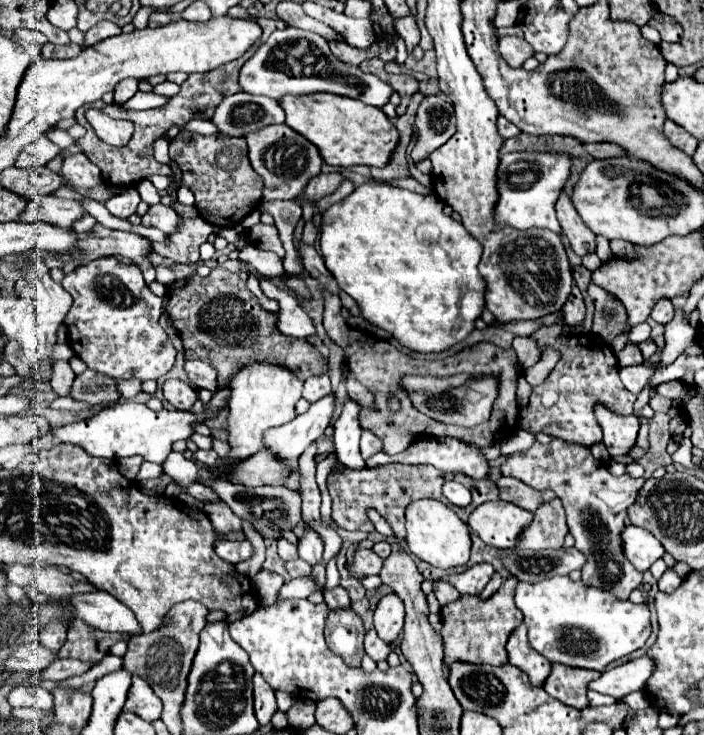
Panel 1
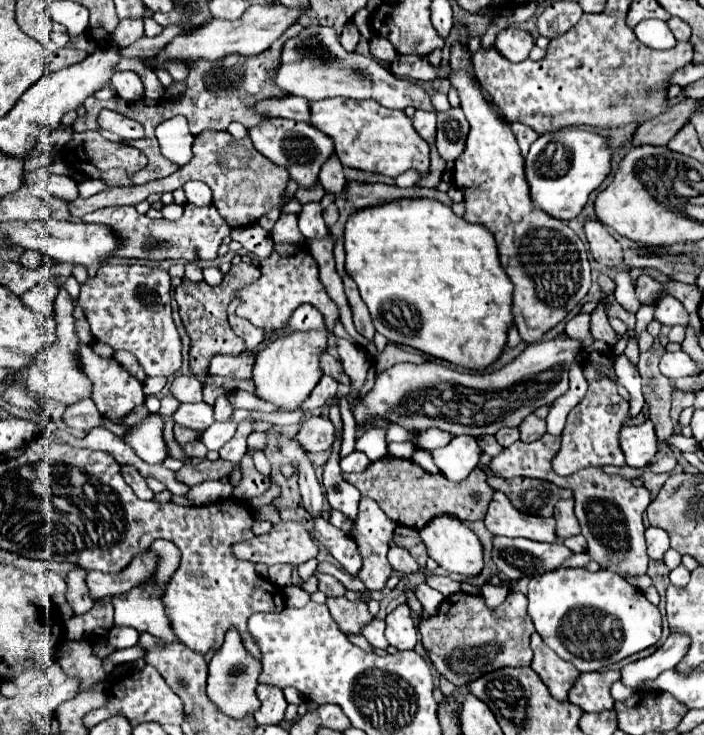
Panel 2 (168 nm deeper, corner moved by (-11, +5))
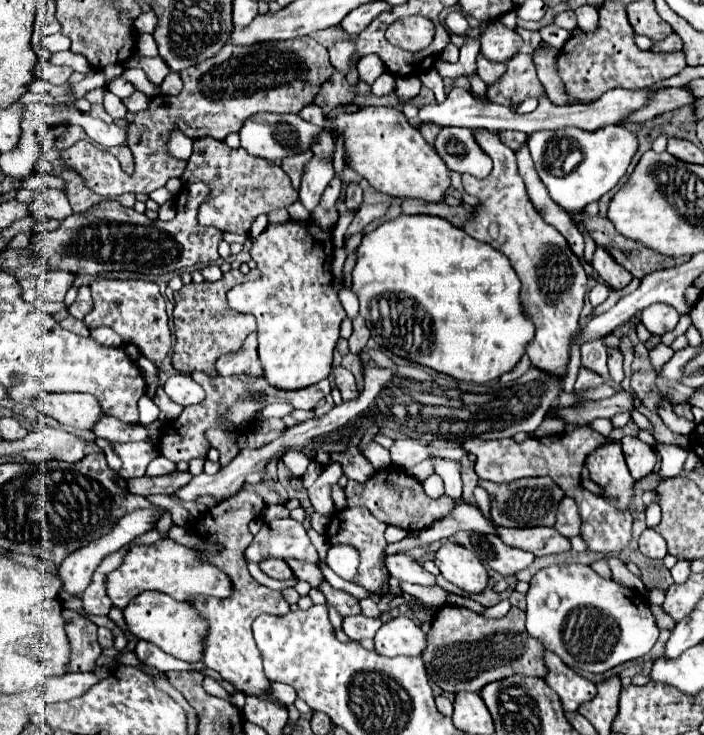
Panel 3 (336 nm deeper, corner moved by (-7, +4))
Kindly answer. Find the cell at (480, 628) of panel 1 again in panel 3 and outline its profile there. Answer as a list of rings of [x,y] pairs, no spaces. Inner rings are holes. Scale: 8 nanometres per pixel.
[[[444,604],[432,620],[428,648],[422,652],[430,680],[444,692],[456,694],[462,690],[480,692],[486,684],[514,674],[546,678],[548,670],[544,666],[544,646],[540,646],[540,642],[524,630],[524,622],[526,616],[520,608],[512,608],[500,620],[488,620],[468,608]]]

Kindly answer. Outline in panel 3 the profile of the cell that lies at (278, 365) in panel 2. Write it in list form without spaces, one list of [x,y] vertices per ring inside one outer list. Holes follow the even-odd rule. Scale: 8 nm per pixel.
[[[288,220],[286,224],[268,224],[266,230],[254,240],[250,256],[262,270],[262,278],[234,286],[228,292],[228,304],[238,312],[256,316],[258,354],[264,366],[264,376],[272,386],[282,390],[298,390],[302,386],[310,386],[328,378],[332,372],[332,352],[340,338],[340,324],[346,318],[346,312],[332,284],[334,280],[330,270],[334,258],[332,230],[320,230],[320,226],[316,228],[310,220],[306,222]]]

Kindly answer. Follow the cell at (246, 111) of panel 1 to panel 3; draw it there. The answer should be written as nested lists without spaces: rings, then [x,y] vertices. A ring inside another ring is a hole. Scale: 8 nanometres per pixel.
[[[314,104],[306,106],[306,108],[300,112],[300,116],[302,116],[306,122],[312,122],[312,124],[316,124],[316,126],[320,126],[320,128],[326,128],[326,116],[324,116],[324,112],[322,112],[318,106],[314,106]]]

